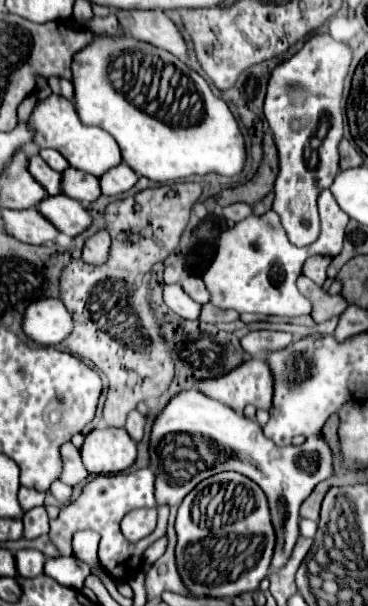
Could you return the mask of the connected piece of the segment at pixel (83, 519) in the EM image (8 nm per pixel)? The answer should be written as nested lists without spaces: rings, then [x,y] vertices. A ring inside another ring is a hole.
[[[140,468],[136,472],[118,472],[108,476],[94,476],[84,486],[80,496],[72,498],[68,504],[60,508],[60,514],[56,520],[50,520],[50,540],[58,548],[62,556],[72,554],[72,534],[78,530],[94,530],[100,534],[100,546],[98,546],[98,562],[106,570],[106,574],[116,582],[128,582],[134,574],[142,568],[142,554],[144,550],[166,534],[166,522],[168,522],[168,508],[158,508],[158,524],[152,536],[146,536],[138,542],[128,542],[124,534],[120,532],[120,520],[134,508],[152,508],[156,506],[154,500],[154,474],[148,468]]]

